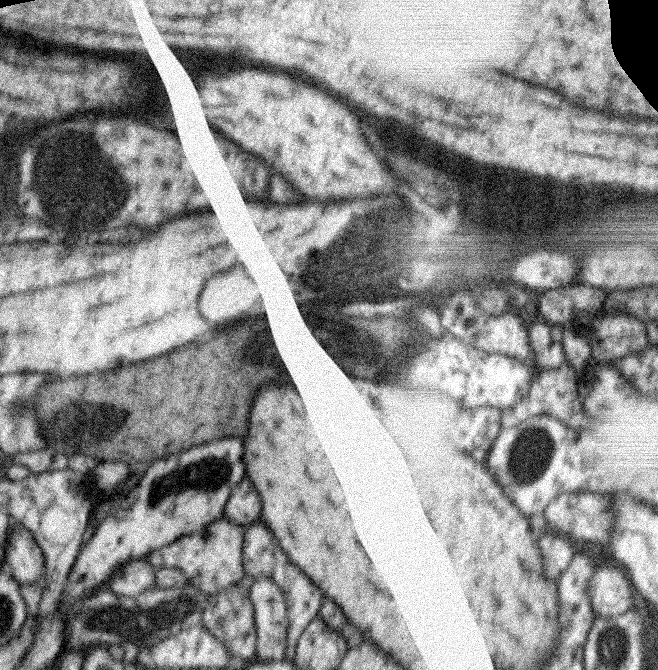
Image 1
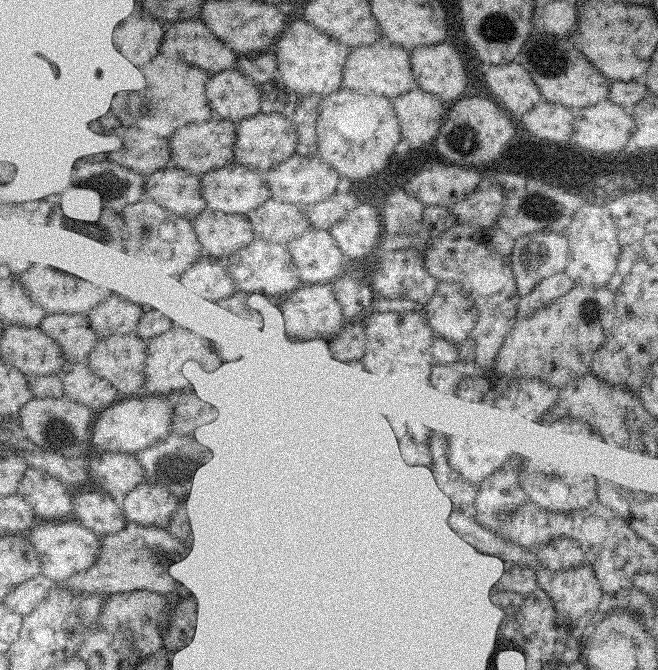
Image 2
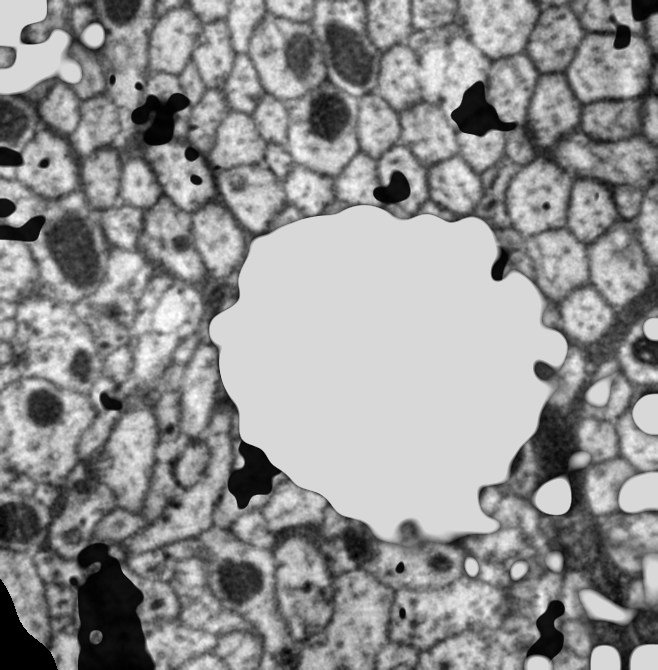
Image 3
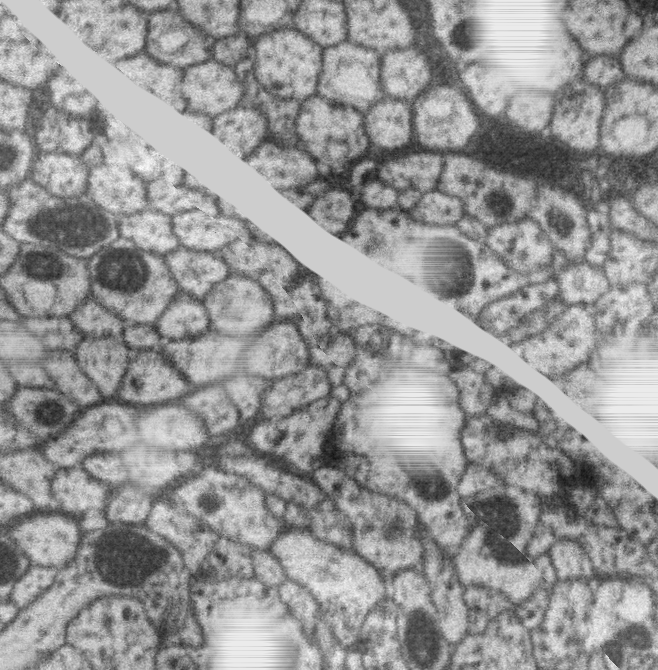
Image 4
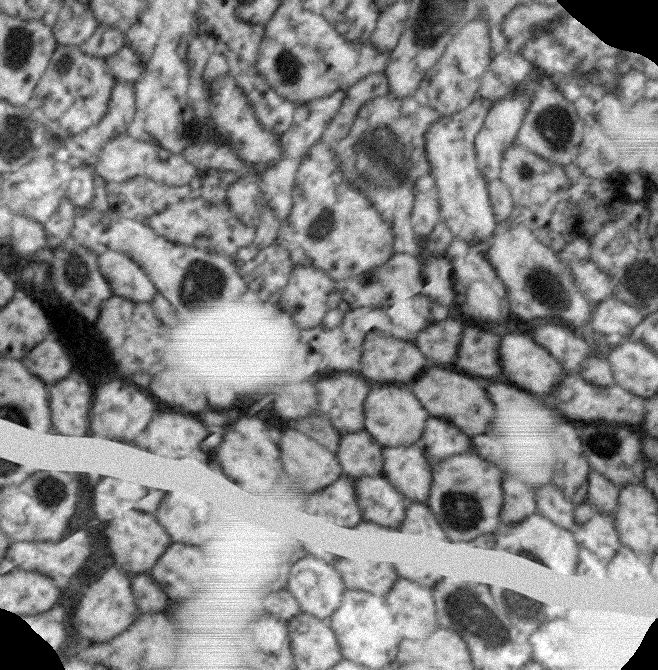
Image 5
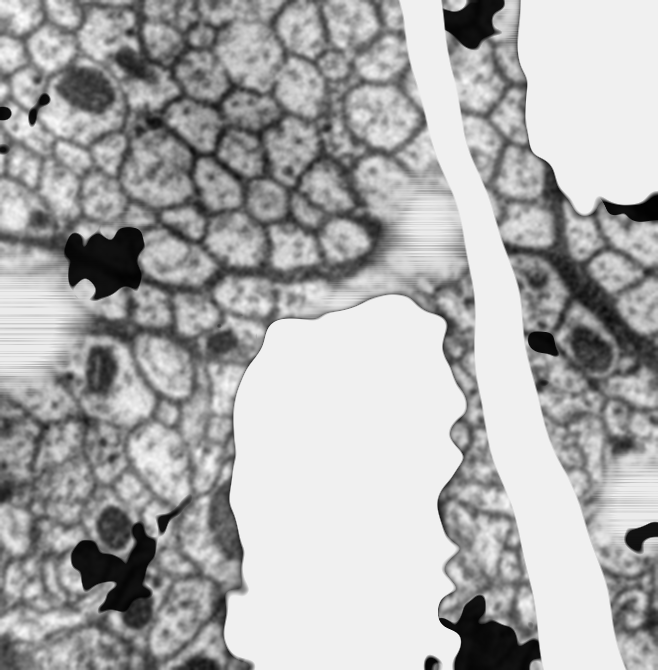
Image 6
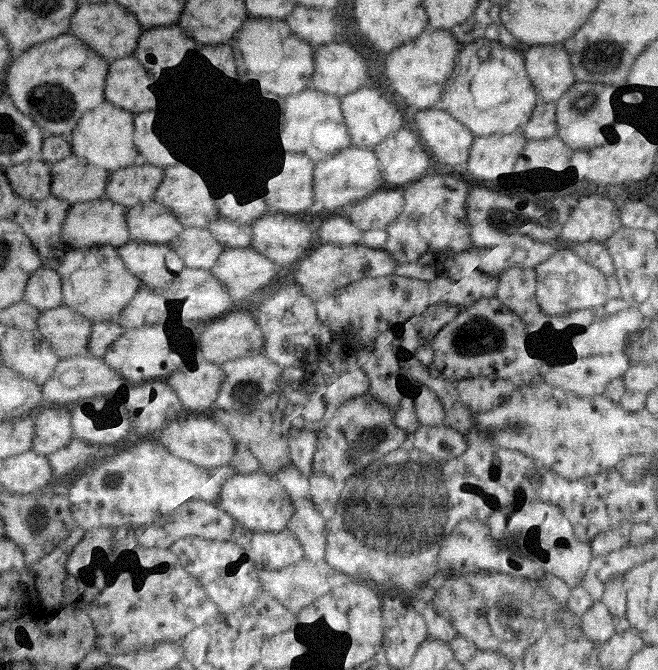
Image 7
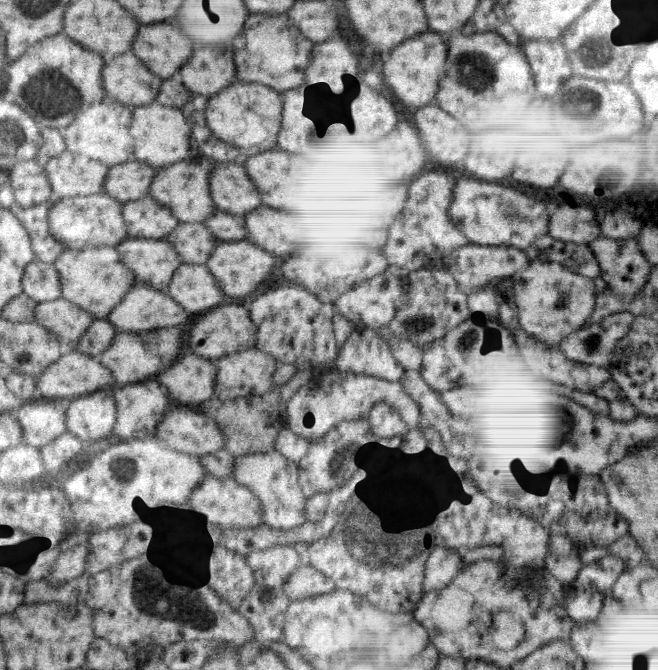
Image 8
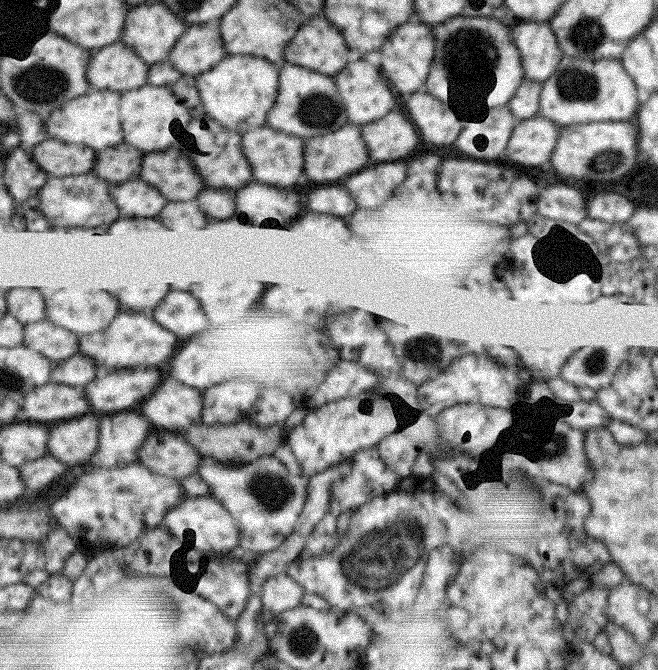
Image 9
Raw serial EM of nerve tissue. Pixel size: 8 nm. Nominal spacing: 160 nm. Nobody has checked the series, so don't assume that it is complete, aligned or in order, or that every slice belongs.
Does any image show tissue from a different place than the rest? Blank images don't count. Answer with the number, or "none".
1

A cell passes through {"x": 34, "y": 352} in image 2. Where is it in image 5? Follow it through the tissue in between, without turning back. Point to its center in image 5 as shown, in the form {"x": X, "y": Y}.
{"x": 594, "y": 532}

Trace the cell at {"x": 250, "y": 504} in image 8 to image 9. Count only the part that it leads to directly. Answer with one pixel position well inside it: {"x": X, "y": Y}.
{"x": 202, "y": 523}

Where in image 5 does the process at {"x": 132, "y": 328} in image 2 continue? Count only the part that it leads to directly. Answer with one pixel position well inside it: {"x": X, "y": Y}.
{"x": 519, "y": 503}

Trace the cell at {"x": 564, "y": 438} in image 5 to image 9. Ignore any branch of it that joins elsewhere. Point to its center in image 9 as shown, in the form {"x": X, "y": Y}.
{"x": 14, "y": 371}

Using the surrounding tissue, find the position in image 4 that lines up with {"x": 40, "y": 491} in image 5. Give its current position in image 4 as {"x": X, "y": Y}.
{"x": 464, "y": 36}

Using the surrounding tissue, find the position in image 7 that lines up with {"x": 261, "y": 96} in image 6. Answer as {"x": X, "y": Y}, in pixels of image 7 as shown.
{"x": 148, "y": 162}

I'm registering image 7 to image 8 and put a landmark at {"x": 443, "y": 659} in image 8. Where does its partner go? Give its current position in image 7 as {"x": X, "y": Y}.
{"x": 451, "y": 652}

